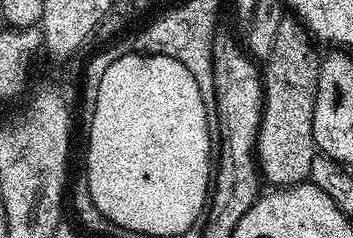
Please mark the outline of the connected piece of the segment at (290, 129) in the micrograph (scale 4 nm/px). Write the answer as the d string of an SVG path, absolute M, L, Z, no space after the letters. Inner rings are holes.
M285 17L278 25L278 33L274 36L274 49L270 53L268 59L262 63L262 82L264 85L264 109L260 112L260 128L256 134L256 161L258 170L265 184L271 185L273 188L293 187L295 183L305 182L312 174L312 162L318 157L316 150L316 142L314 141L314 97L318 97L318 69L320 68L321 56L316 55L317 44L314 42L308 30L304 28L304 24L295 17Z

